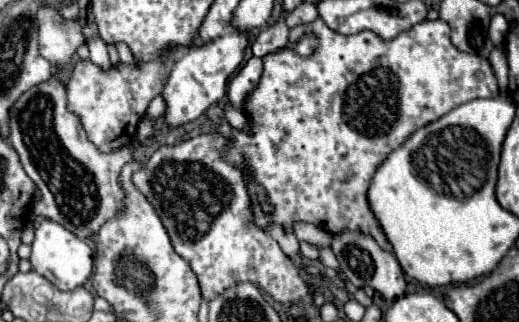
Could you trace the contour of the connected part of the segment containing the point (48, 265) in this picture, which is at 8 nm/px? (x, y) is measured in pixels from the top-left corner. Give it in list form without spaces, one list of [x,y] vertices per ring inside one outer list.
[[[44,219],[36,227],[30,263],[32,269],[42,277],[46,277],[54,287],[58,287],[60,291],[72,291],[76,287],[82,287],[90,279],[94,259],[92,259],[92,249],[82,239],[72,235],[72,231],[68,231],[60,223]]]

